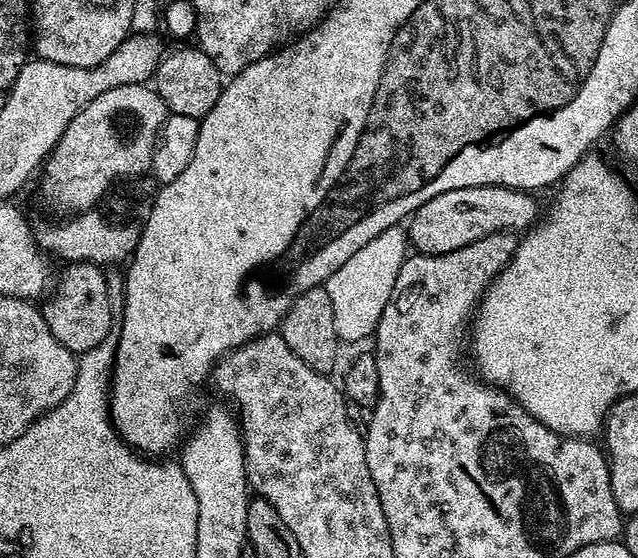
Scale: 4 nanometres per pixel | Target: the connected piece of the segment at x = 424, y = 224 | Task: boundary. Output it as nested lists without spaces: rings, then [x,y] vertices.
[[[496,184],[435,194],[435,198],[423,202],[423,206],[416,208],[412,216],[408,217],[408,243],[412,247],[414,244],[422,257],[442,256],[451,254],[451,250],[471,246],[471,242],[492,232],[524,233],[539,219],[537,204],[529,196],[532,195],[528,191],[503,188]]]

